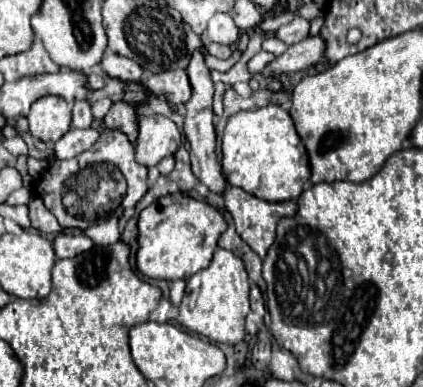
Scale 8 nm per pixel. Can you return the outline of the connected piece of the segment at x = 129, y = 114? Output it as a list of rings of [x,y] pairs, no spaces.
[[[124,100],[114,102],[112,108],[108,110],[108,114],[104,116],[106,128],[116,128],[116,130],[124,132],[130,138],[130,142],[134,142],[138,136],[138,120],[140,120],[138,108]]]

